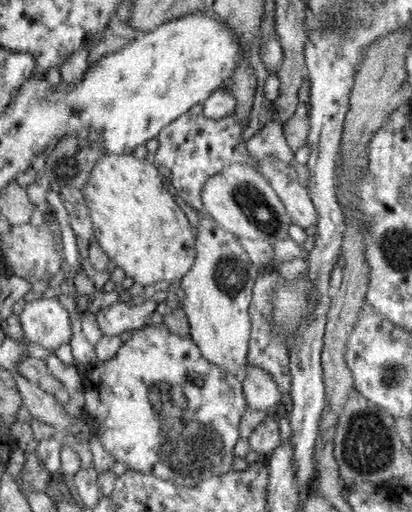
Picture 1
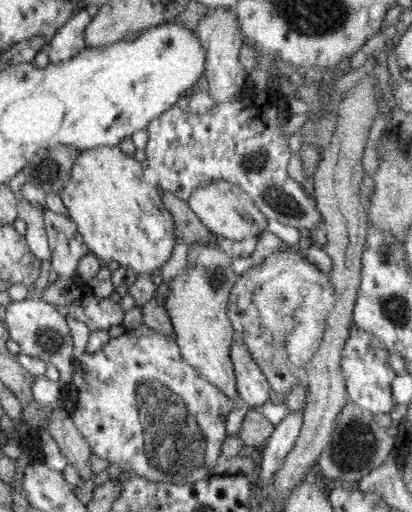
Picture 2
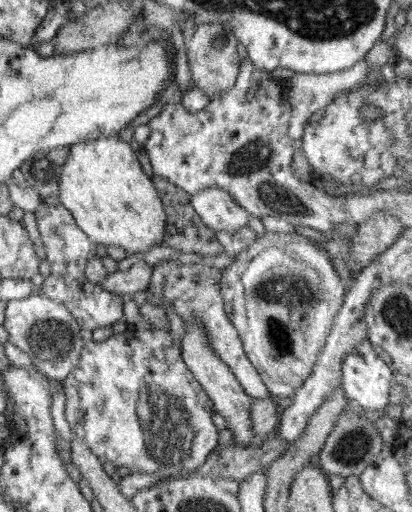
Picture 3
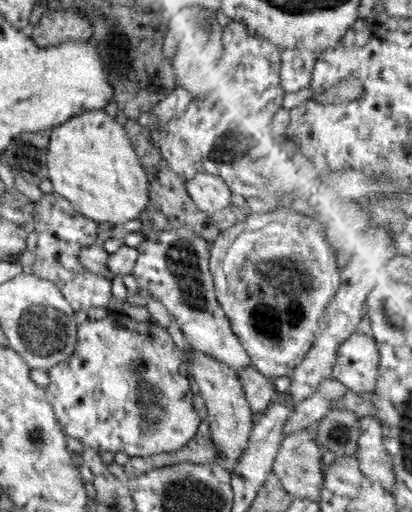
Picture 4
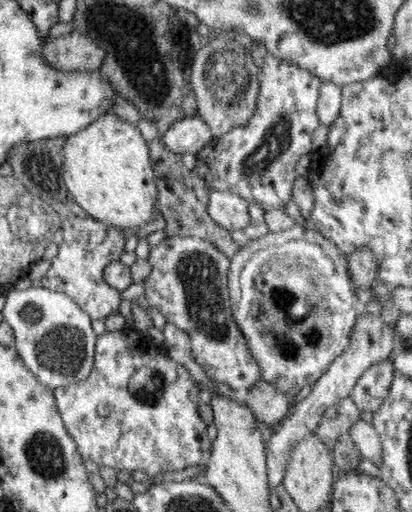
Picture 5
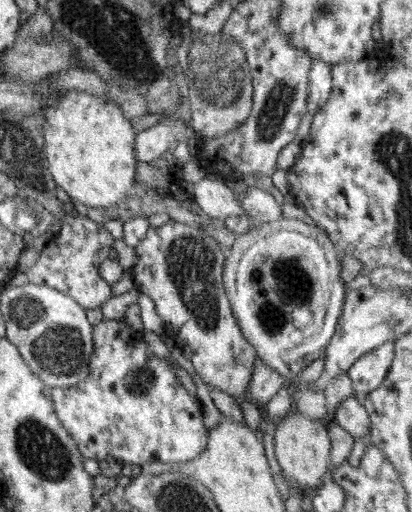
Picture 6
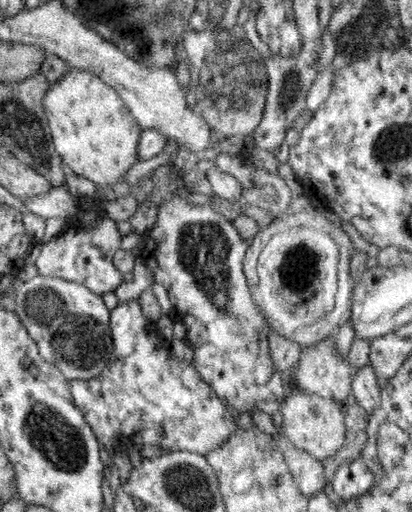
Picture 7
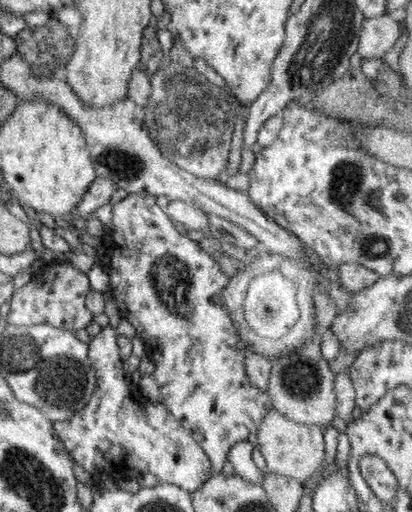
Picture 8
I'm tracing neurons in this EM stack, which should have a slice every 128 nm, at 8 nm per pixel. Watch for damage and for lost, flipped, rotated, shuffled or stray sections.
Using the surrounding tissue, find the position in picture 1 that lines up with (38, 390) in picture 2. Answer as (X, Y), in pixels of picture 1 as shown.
(53, 388)

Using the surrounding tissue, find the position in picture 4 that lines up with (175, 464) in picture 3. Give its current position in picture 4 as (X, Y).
(167, 451)

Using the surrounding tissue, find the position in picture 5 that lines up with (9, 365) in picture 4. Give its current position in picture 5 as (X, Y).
(24, 380)

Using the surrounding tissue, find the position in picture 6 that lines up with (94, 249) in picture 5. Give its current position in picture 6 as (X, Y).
(85, 244)

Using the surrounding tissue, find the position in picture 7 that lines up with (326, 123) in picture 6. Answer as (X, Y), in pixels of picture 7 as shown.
(339, 111)

